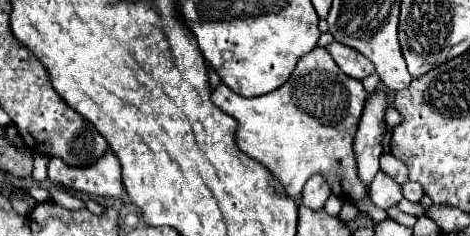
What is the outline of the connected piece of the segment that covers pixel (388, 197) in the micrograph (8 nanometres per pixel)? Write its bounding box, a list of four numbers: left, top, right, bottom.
[368,172,402,210]

